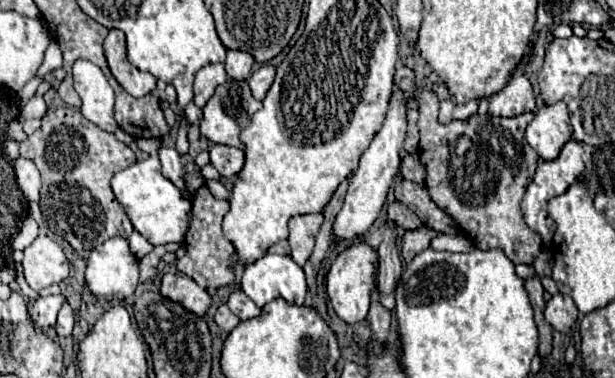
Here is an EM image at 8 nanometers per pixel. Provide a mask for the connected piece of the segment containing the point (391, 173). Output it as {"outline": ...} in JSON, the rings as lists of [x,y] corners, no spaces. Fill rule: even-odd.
{"outline":[[[395,90],[391,94],[389,100],[389,110],[387,110],[387,118],[381,126],[381,130],[375,134],[375,138],[371,140],[369,148],[361,154],[359,158],[359,168],[355,170],[349,188],[347,188],[347,196],[345,196],[345,204],[341,208],[341,212],[337,214],[335,222],[333,222],[333,234],[335,238],[355,238],[361,236],[369,230],[369,226],[375,222],[375,218],[379,216],[387,192],[393,184],[395,174],[399,172],[399,164],[401,164],[401,152],[403,152],[403,142],[405,142],[405,132],[407,132],[407,102],[405,102],[405,94],[401,90]]]}

